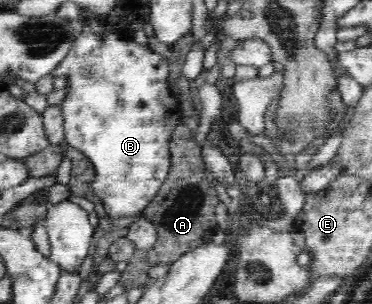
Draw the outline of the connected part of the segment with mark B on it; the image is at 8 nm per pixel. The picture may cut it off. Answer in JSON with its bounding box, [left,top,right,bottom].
[51,28,181,218]

